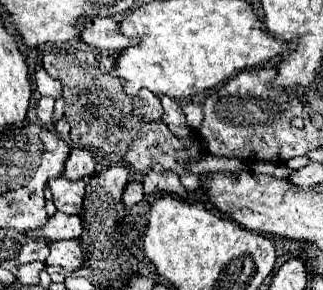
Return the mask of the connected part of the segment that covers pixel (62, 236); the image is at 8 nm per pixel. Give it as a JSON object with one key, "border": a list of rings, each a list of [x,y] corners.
{"border":[[[62,212],[50,216],[48,222],[38,230],[26,232],[26,236],[34,240],[66,240],[66,238],[78,238],[80,234],[82,234],[80,216],[66,216]]]}

